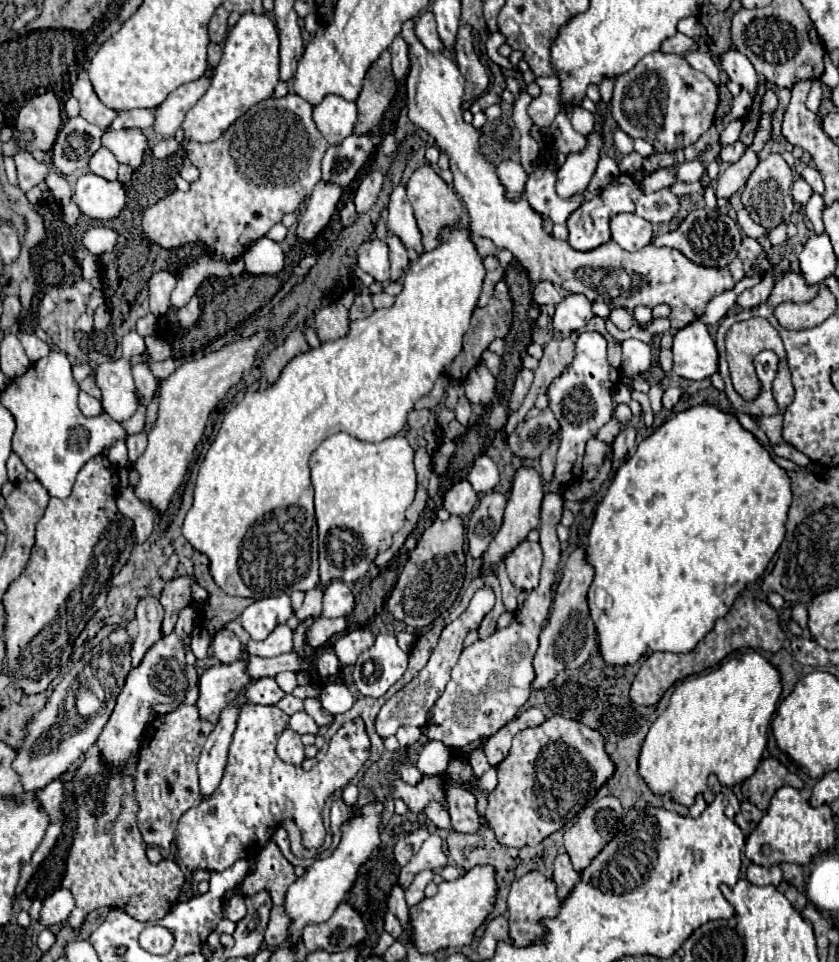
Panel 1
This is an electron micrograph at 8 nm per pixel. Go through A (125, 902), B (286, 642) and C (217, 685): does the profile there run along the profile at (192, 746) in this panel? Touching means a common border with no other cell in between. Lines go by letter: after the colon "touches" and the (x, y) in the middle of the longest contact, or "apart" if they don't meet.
A: touches (137, 804)
B: apart
C: touches (202, 717)

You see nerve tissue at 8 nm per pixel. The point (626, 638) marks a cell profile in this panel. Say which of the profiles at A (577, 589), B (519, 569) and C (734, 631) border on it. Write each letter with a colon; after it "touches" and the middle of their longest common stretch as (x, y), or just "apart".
A: touches (587, 594)
B: apart
C: touches (703, 636)

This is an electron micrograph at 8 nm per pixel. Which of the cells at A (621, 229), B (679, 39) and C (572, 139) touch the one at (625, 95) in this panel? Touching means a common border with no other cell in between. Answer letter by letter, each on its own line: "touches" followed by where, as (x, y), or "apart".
A: apart
B: touches (670, 53)
C: apart

